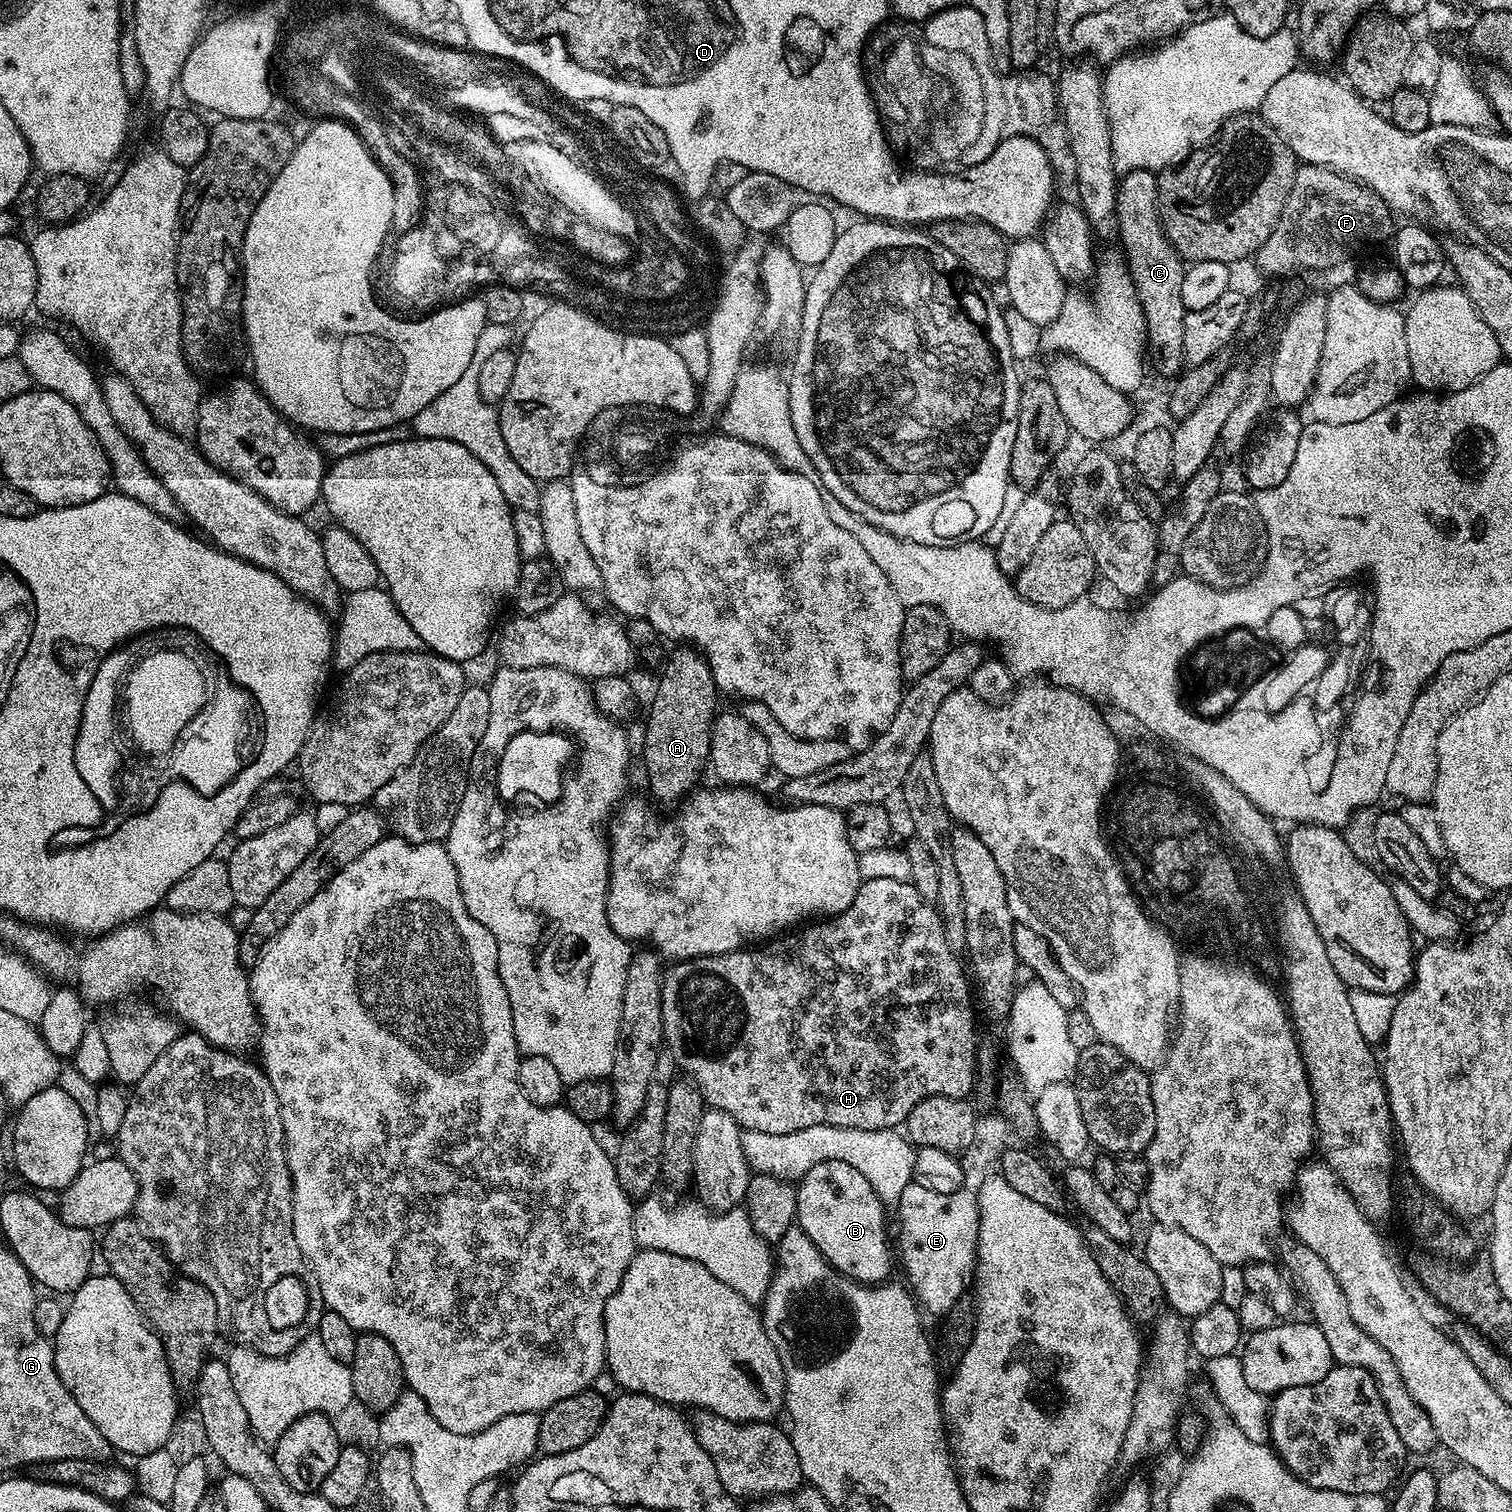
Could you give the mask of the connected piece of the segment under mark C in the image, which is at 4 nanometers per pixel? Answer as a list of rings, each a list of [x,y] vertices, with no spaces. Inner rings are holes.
[[[1143,168],[1123,173],[1116,186],[1115,227],[1120,232],[1120,242],[1126,252],[1127,270],[1132,276],[1132,285],[1136,288],[1136,297],[1140,300],[1144,312],[1146,342],[1150,352],[1156,355],[1156,364],[1168,375],[1175,377],[1184,364],[1182,350],[1182,329],[1185,328],[1188,309],[1182,298],[1182,282],[1186,271],[1186,261],[1174,250],[1166,238],[1160,221],[1158,206],[1157,173]]]

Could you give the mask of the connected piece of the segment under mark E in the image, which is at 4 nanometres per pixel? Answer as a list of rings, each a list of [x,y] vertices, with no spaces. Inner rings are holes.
[[[910,1183],[899,1190],[896,1220],[900,1223],[900,1233],[894,1236],[898,1260],[904,1263],[904,1272],[908,1275],[906,1284],[917,1305],[925,1313],[933,1312],[936,1318],[940,1318],[969,1291],[973,1283],[980,1202],[977,1193],[968,1192],[967,1187],[959,1188],[954,1194],[938,1194],[926,1186]]]

